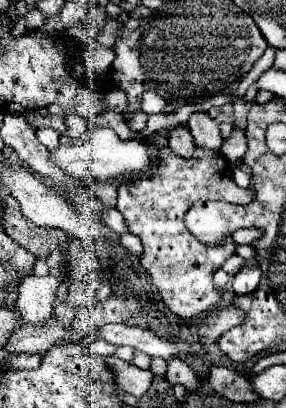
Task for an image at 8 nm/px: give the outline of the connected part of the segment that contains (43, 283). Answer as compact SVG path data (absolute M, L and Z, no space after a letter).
M26 276L18 286L20 296L16 302L16 310L22 322L40 326L48 318L52 318L52 302L58 286L60 280L54 276Z

